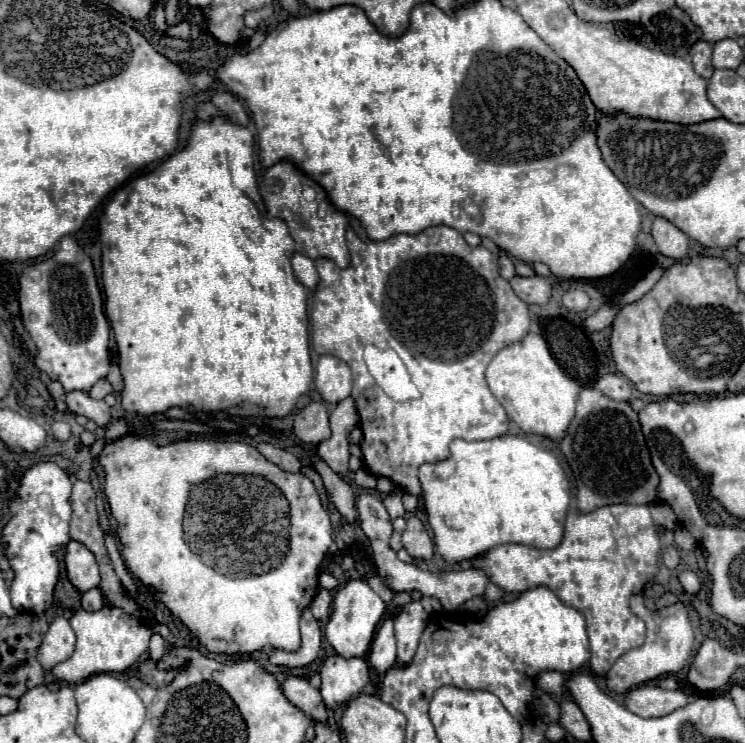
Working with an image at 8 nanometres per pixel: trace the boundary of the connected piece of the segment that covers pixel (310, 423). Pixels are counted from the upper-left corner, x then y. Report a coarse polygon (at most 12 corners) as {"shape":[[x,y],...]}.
{"shape":[[308,404],[294,418],[294,434],[306,444],[330,436],[328,410]]}

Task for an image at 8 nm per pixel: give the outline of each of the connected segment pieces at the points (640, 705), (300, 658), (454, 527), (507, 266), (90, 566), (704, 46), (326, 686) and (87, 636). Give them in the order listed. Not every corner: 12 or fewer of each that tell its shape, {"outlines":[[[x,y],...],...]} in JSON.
{"outlines":[[[639,685],[624,706],[642,718],[666,716],[686,704],[682,690]],[[302,612],[302,646],[296,652],[272,650],[270,662],[302,668],[318,658],[322,630],[318,620]],[[534,434],[454,440],[422,464],[448,564],[556,548],[570,486]],[[502,252],[498,264],[506,280],[514,276],[514,262]],[[66,544],[66,576],[78,592],[100,584],[94,554],[84,544]],[[698,40],[690,48],[694,70],[710,80],[712,44]],[[330,656],[320,668],[326,708],[346,704],[368,684],[364,658]],[[116,606],[78,608],[74,654],[52,674],[78,684],[124,672],[152,630]]]}

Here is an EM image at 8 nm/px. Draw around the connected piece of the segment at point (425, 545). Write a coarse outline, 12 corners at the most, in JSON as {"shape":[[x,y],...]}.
{"shape":[[408,518],[402,544],[412,558],[428,560],[434,544],[418,518]]}

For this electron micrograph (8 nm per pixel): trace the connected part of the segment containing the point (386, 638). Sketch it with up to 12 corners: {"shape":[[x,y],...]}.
{"shape":[[392,618],[380,624],[368,662],[384,674],[396,662]]}

